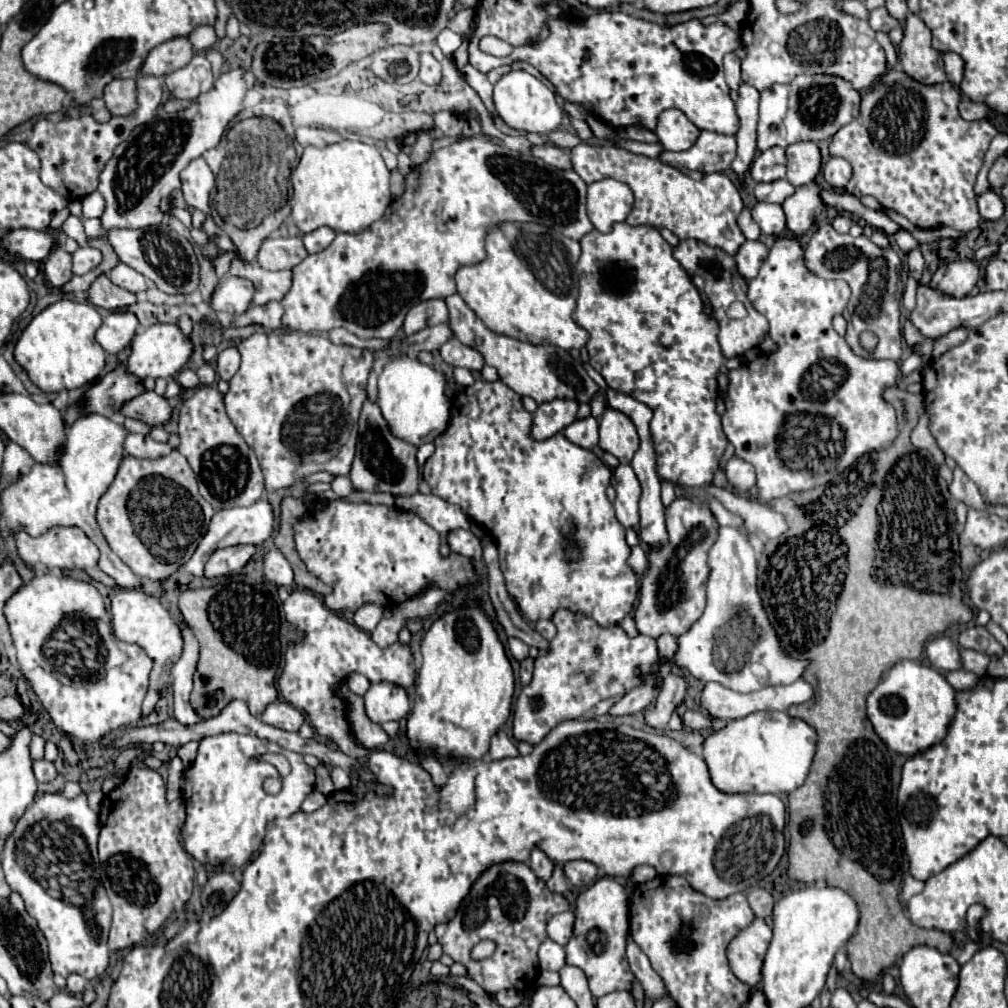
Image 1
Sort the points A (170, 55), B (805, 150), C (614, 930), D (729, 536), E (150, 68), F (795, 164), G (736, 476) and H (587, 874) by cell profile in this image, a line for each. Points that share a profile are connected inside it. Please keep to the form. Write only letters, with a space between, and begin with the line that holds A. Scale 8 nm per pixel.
A E
B F
C
D
G
H

